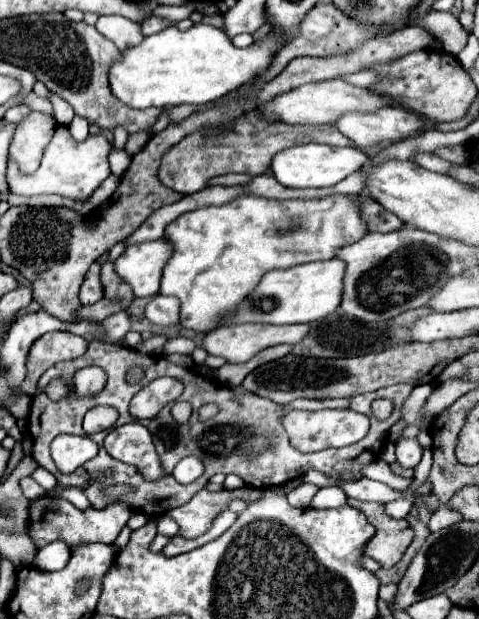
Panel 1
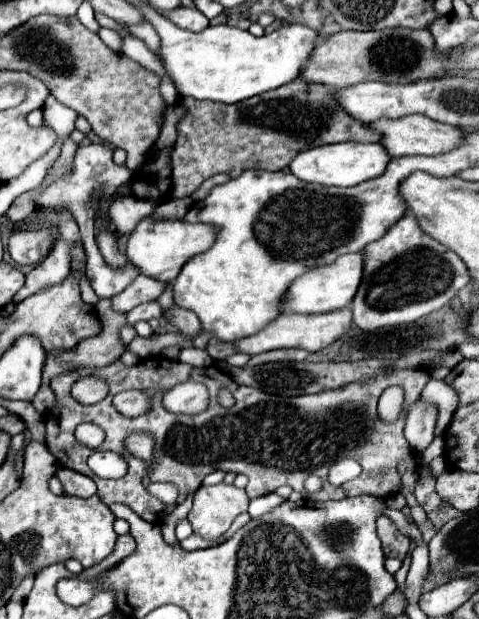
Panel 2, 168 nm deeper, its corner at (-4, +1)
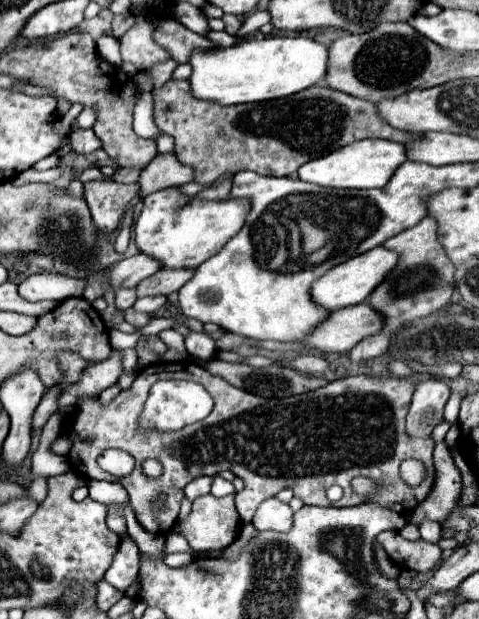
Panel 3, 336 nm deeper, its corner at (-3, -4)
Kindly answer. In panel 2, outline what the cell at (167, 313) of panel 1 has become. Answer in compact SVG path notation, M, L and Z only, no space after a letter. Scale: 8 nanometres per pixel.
M173 307L169 313L171 313L169 321L171 321L183 335L195 337L195 335L201 331L199 319L197 319L197 315L195 315L193 311L187 311L187 309L181 309L181 307Z

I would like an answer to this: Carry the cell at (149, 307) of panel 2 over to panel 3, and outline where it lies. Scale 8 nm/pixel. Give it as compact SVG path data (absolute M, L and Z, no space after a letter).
M154 296L154 298L140 298L136 300L136 304L132 306L132 310L154 316L162 306L166 304L166 296Z

